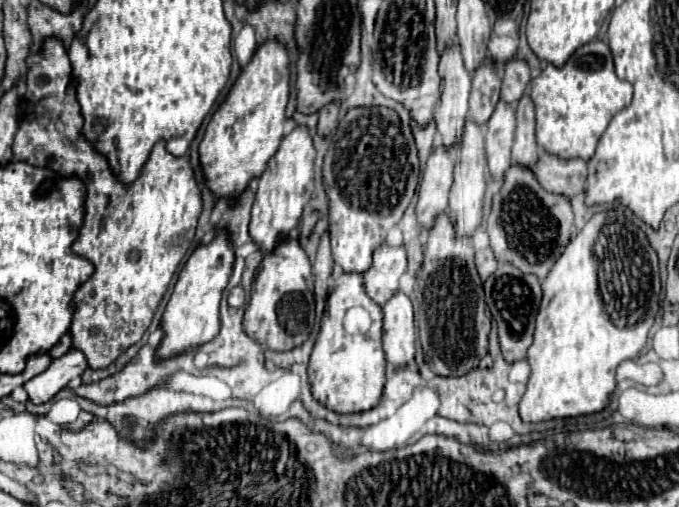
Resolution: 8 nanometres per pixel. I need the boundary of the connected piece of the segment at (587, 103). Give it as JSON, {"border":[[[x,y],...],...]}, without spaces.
{"border":[[[590,41],[578,47],[564,67],[546,65],[544,71],[532,79],[530,97],[536,105],[538,145],[562,159],[580,157],[588,161],[610,119],[630,105],[632,93],[632,85],[616,77],[612,51],[604,41]]]}

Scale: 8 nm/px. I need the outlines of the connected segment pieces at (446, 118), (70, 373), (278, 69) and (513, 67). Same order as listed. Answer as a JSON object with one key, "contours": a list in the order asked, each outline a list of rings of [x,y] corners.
{"contours":[[[[450,43],[440,57],[440,103],[434,109],[434,121],[442,135],[444,147],[452,147],[460,141],[468,113],[468,97],[472,75],[464,67],[460,45]]],[[[70,349],[60,359],[54,359],[52,365],[24,383],[24,389],[34,403],[46,403],[58,391],[62,391],[74,377],[80,377],[88,369],[86,355],[80,349]]],[[[278,41],[258,45],[250,63],[242,69],[230,87],[224,103],[212,115],[204,139],[200,143],[200,161],[206,175],[206,185],[216,197],[236,199],[250,179],[260,177],[268,159],[276,153],[282,135],[286,105],[290,97],[290,57]]],[[[510,59],[504,65],[504,73],[502,73],[502,91],[500,91],[500,99],[508,101],[508,103],[516,103],[526,91],[528,91],[528,83],[530,83],[530,67],[524,59]]]]}

